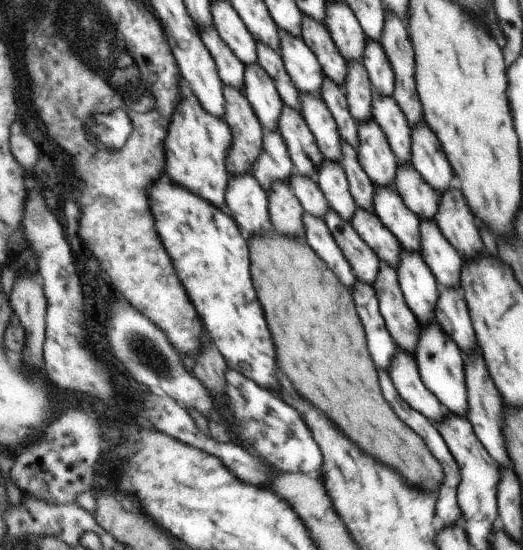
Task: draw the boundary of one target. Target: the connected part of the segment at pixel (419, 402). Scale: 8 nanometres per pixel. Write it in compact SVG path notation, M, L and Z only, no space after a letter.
M398 349L391 366L390 376L400 393L400 396L412 405L412 408L425 414L434 423L442 422L448 414L446 407L440 402L440 399L426 386L421 375L421 369L418 366L415 353L404 349Z

